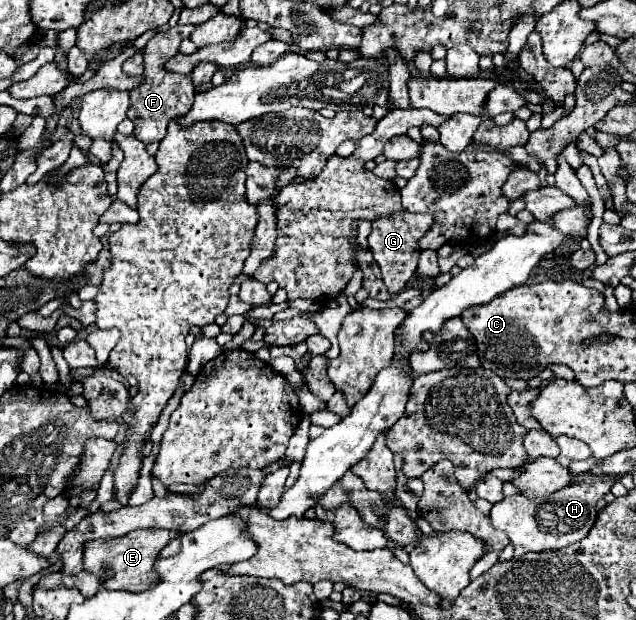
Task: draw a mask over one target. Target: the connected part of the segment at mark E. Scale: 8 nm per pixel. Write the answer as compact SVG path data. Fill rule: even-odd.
M141 529L141 531L133 531L129 535L117 537L117 539L97 539L97 541L89 541L85 543L85 551L83 551L83 571L91 571L97 577L101 575L101 571L105 571L105 567L113 569L113 577L109 577L103 587L105 589L121 589L121 591L145 591L151 587L151 583L157 583L159 577L153 571L153 563L159 555L159 551L177 535L177 531L159 531L159 529Z

